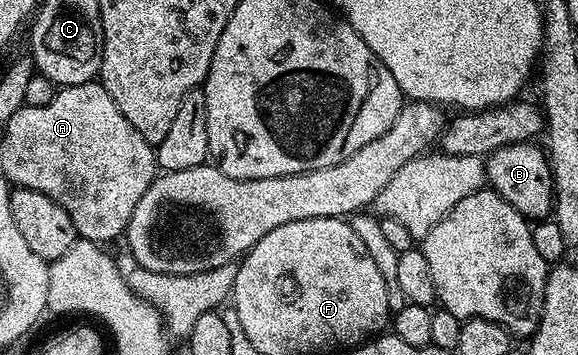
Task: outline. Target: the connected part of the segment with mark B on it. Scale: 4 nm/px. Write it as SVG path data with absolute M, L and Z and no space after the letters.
M534 142L514 143L497 149L486 156L486 182L490 190L496 191L501 198L509 201L529 221L546 219L552 214L555 202L555 182L551 176L551 164L547 152Z

